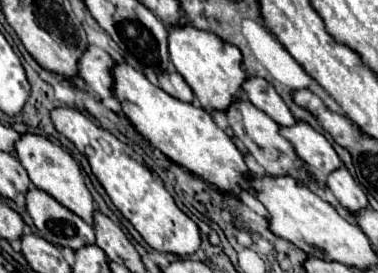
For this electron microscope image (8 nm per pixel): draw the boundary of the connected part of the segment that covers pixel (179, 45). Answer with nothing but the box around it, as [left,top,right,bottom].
[169,23,247,111]

